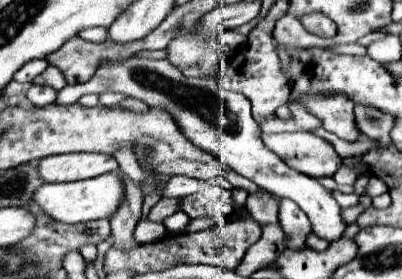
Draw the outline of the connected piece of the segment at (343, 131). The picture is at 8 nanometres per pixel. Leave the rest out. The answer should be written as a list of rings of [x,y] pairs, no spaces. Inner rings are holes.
[[[335,95],[335,97],[307,97],[305,105],[311,113],[315,113],[321,121],[323,127],[331,133],[335,133],[341,139],[347,141],[359,141],[361,133],[355,123],[351,101],[345,95]]]

